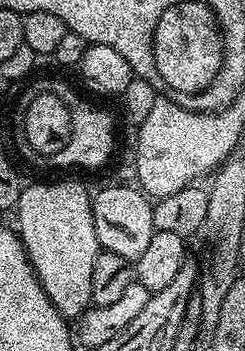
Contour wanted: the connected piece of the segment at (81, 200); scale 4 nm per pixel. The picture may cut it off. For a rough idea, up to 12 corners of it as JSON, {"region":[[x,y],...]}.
{"region":[[27,184],[16,232],[67,319],[92,305],[91,190]]}

